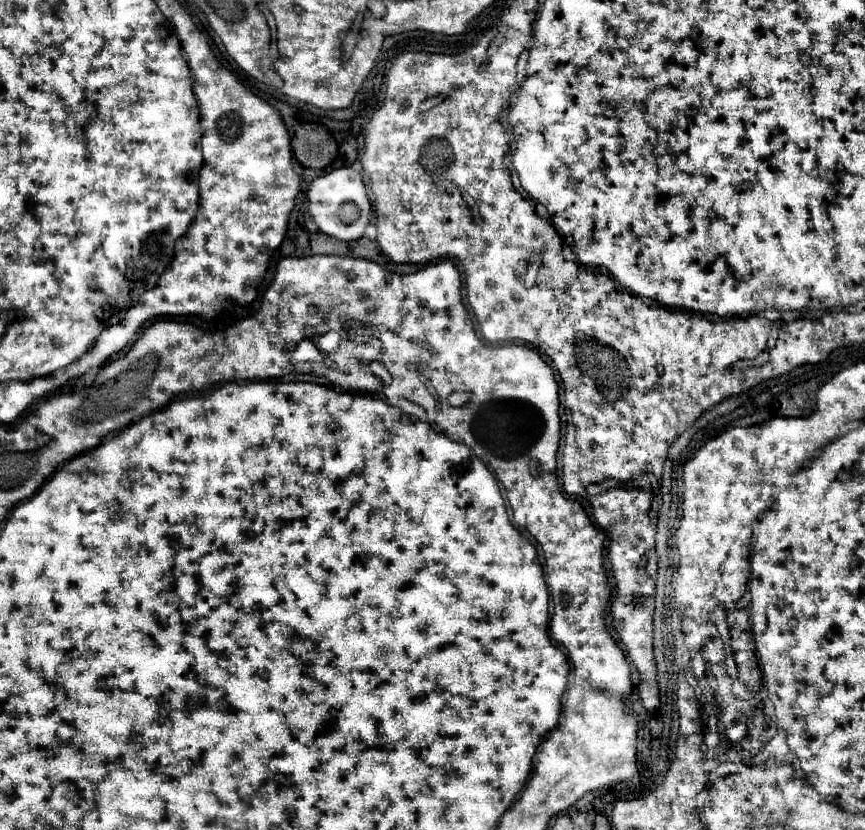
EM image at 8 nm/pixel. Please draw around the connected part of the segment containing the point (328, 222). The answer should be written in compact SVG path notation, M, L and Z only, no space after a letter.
M351 166L331 170L329 174L315 178L307 190L307 200L309 200L309 214L313 216L319 230L337 240L343 242L359 240L365 234L367 218L371 222L371 200L367 196L367 186L363 184L361 174Z

